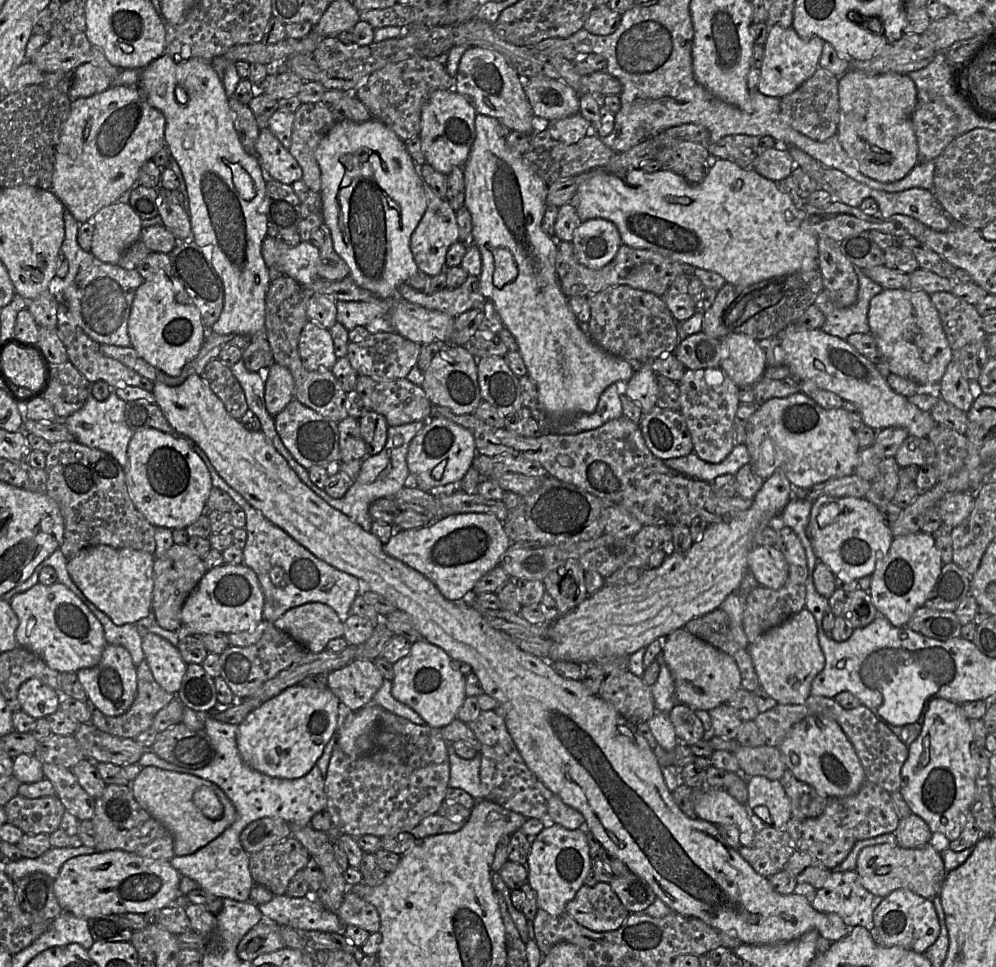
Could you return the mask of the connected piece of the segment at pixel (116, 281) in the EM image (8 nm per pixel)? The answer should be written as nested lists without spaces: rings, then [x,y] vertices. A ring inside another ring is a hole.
[[[70,212],[64,213],[65,236],[61,253],[68,262],[68,273],[64,278],[54,277],[49,292],[65,303],[65,313],[74,324],[99,345],[130,347],[128,320],[137,288],[144,279],[136,269],[124,269],[116,264],[105,263],[91,252],[84,251],[77,242],[80,223]]]

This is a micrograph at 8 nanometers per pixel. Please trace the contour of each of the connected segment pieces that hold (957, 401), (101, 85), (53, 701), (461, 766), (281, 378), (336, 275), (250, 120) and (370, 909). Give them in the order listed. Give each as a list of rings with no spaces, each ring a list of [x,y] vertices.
[[[951,360],[947,366],[939,384],[938,396],[962,411],[968,412],[971,408],[975,398],[970,382],[962,375],[957,362]]]
[[[84,63],[74,70],[69,96],[72,100],[101,93],[112,86],[112,79],[98,66]]]
[[[37,678],[21,684],[17,693],[21,710],[37,719],[46,718],[59,709],[62,694]]]
[[[449,743],[448,755],[450,762],[449,787],[464,790],[476,801],[484,800],[479,777],[481,755],[477,753],[472,759],[463,759],[454,752]]]
[[[275,362],[263,374],[265,406],[269,414],[274,417],[294,399],[294,379],[286,367]]]
[[[322,224],[319,228],[324,234],[324,243],[319,248],[319,260],[317,263],[318,276],[329,281],[347,278],[349,276],[349,267],[335,252],[328,227]]]
[[[233,97],[229,98],[229,105],[233,116],[234,128],[244,150],[249,155],[258,158],[255,144],[260,134],[260,128],[252,110],[248,105],[240,103]]]
[[[354,893],[345,895],[337,915],[344,925],[360,927],[369,933],[380,931],[380,916],[375,906]]]

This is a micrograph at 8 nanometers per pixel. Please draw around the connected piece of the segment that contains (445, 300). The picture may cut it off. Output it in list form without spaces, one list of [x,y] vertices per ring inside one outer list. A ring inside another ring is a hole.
[[[468,275],[466,281],[458,288],[445,288],[432,294],[417,291],[408,284],[403,284],[398,290],[398,297],[451,317],[479,307],[486,300],[480,292],[479,276],[474,275]]]

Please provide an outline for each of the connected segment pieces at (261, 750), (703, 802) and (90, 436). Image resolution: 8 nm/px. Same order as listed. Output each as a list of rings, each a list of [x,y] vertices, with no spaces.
[[[294,685],[263,702],[238,725],[237,748],[243,761],[265,775],[295,779],[305,776],[337,730],[340,700],[329,689]]]
[[[710,790],[697,796],[695,812],[699,819],[716,826],[735,826],[740,832],[740,843],[743,846],[751,846],[756,833],[751,817],[746,811],[745,804],[739,803],[725,790]]]
[[[113,390],[104,401],[96,400],[89,391],[83,407],[61,420],[63,420],[75,441],[110,454],[124,468],[128,460],[128,445],[134,433],[125,421],[125,406],[126,402],[121,400]]]

